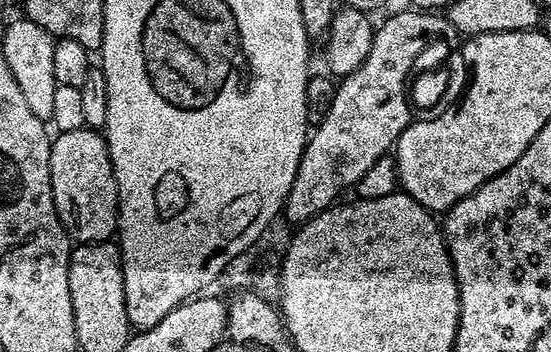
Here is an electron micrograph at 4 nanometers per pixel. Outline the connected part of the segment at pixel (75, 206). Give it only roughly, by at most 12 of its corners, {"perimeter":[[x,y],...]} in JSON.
{"perimeter":[[87,126],[52,140],[56,213],[82,244],[118,228],[107,139]]}

